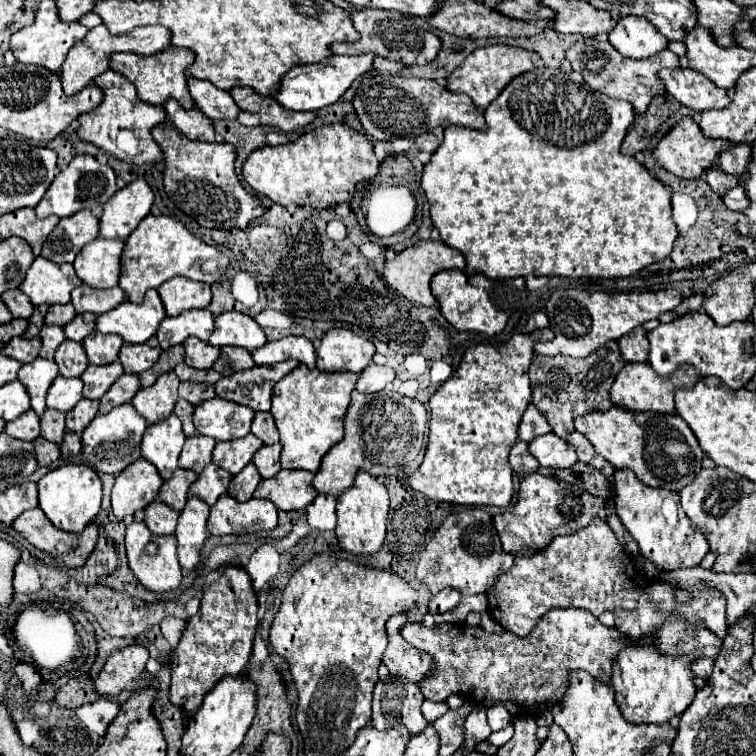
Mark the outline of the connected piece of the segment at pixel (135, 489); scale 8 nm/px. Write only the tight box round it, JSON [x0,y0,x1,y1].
[112,458,164,520]

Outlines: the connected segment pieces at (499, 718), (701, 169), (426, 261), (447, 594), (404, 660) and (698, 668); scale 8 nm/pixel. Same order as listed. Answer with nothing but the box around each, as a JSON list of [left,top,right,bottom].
[[488,706,512,732],[652,116,730,178],[384,240,466,306],[428,590,462,614],[382,614,434,682],[692,658,714,678]]

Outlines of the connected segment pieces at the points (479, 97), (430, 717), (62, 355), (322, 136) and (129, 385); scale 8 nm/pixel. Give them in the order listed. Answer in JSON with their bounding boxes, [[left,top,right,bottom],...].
[[446,46,534,110],[422,700,450,722],[54,340,88,378],[242,124,380,208],[100,374,140,414]]

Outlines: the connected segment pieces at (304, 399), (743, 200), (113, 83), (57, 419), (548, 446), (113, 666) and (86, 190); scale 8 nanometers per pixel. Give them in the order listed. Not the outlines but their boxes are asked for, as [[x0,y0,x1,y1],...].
[[272,364,358,472],[722,186,750,212],[76,70,166,164],[40,408,66,444],[528,432,578,468],[94,644,148,698],[36,154,116,218]]

